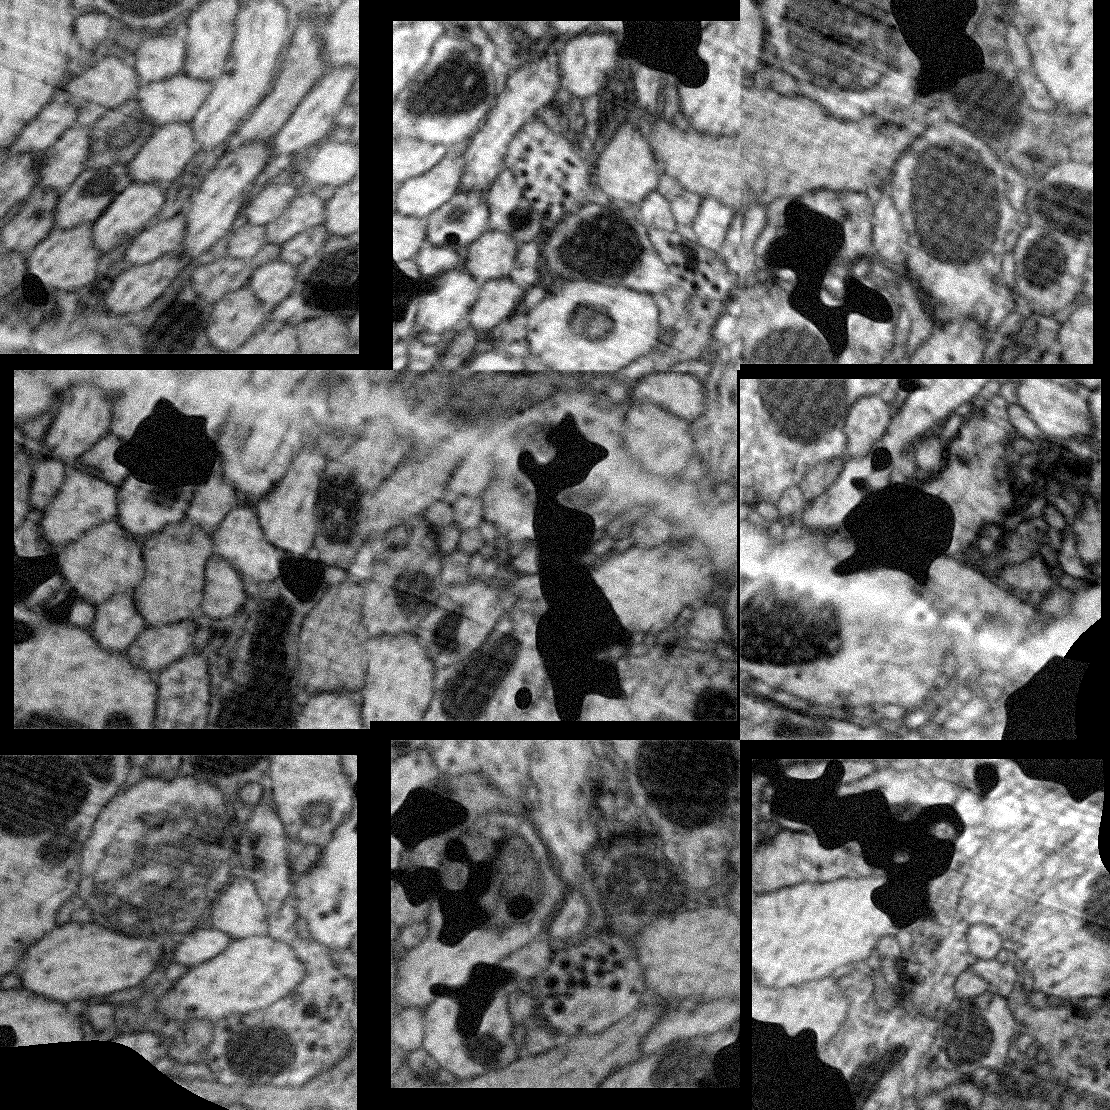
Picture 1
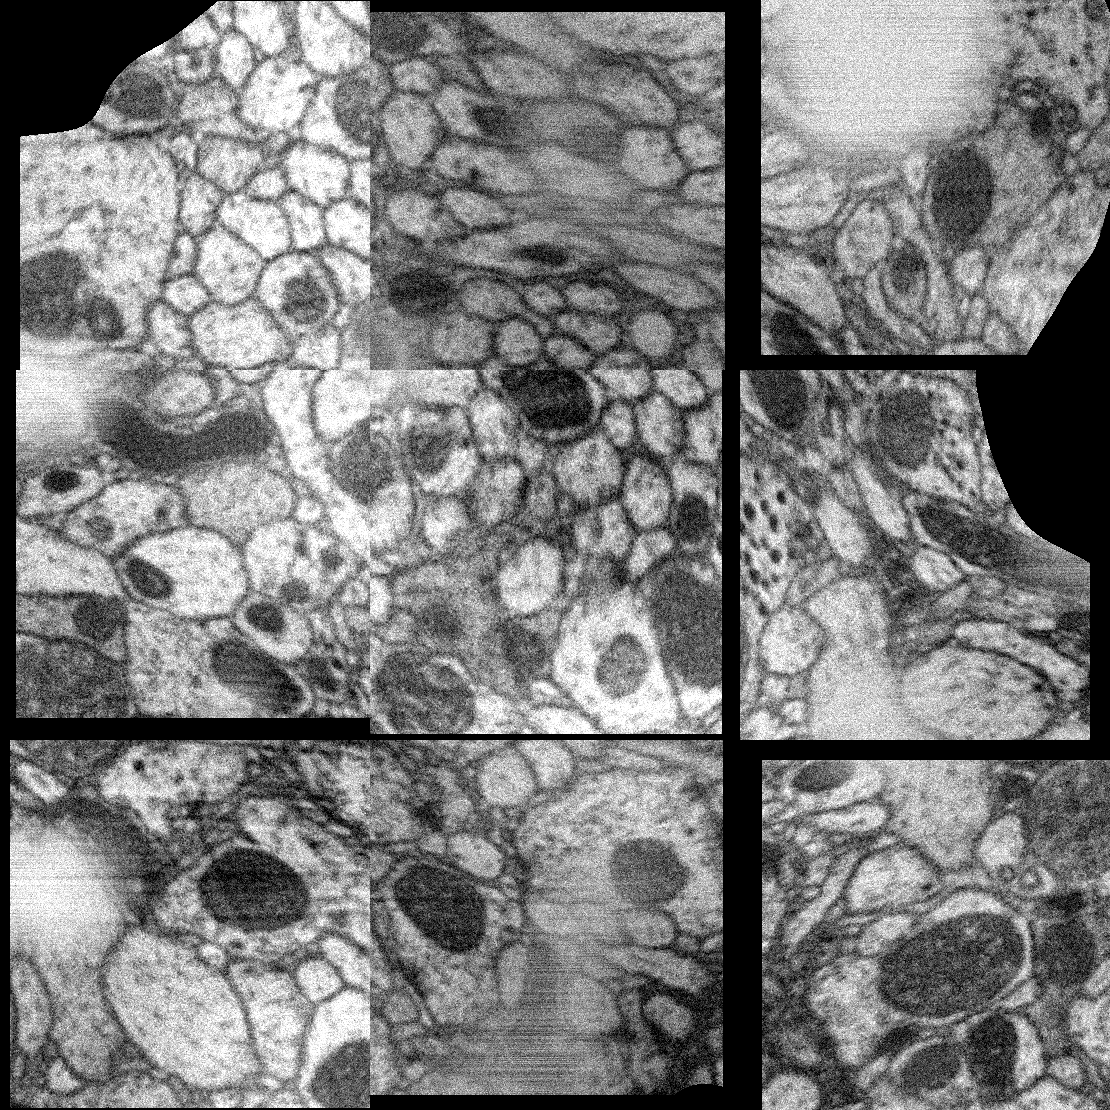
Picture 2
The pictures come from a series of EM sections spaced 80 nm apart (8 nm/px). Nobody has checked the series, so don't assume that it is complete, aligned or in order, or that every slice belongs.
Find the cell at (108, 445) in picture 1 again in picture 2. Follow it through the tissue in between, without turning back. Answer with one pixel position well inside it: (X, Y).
(308, 234)

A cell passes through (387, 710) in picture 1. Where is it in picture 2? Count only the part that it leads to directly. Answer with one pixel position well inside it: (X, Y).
(191, 573)

